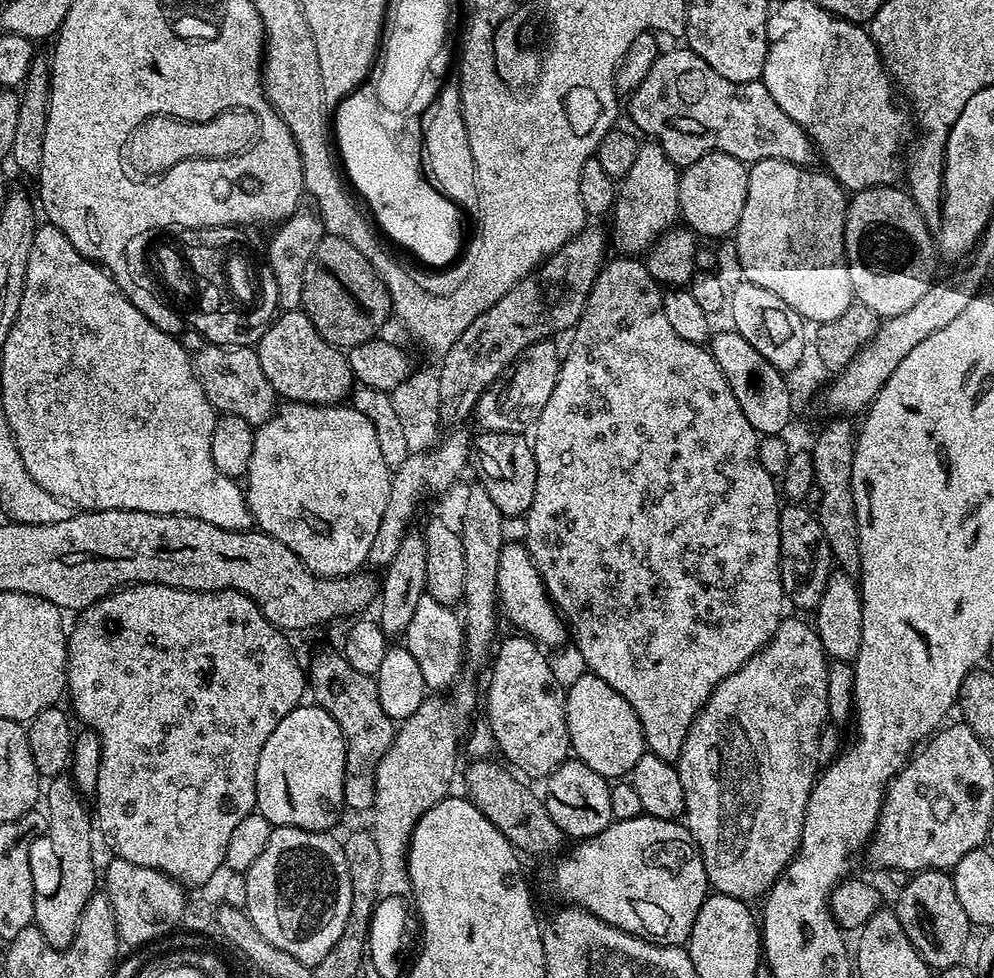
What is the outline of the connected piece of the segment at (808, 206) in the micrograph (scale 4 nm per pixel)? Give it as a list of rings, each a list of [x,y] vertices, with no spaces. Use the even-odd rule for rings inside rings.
[[[778,158],[758,160],[748,170],[746,206],[734,233],[736,260],[747,283],[778,294],[804,320],[822,325],[834,322],[854,303],[848,259],[844,256],[844,219],[848,213],[845,189],[827,171],[811,172],[808,166],[782,162]]]

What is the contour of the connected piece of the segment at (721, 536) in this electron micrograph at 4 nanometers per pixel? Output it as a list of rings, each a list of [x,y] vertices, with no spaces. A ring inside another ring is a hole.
[[[621,255],[621,260],[609,259],[601,268],[590,294],[586,298],[586,306],[582,310],[580,320],[575,328],[571,329],[570,337],[572,341],[562,352],[560,361],[560,373],[558,382],[554,386],[554,394],[550,394],[550,402],[542,410],[542,414],[537,418],[534,425],[536,437],[531,437],[532,453],[536,463],[536,481],[534,482],[534,502],[530,502],[530,510],[526,513],[528,522],[528,539],[526,547],[532,556],[534,566],[544,583],[544,589],[548,592],[548,597],[564,618],[568,626],[571,643],[576,643],[576,648],[580,651],[580,656],[584,659],[584,668],[592,672],[598,678],[605,680],[630,706],[634,706],[634,714],[638,714],[638,722],[642,726],[644,735],[644,747],[647,751],[653,752],[658,758],[675,762],[682,754],[682,742],[686,742],[686,734],[694,722],[694,718],[704,709],[704,703],[710,698],[710,694],[726,678],[730,678],[741,668],[746,661],[754,658],[756,652],[761,652],[768,647],[772,641],[772,635],[778,630],[781,620],[785,619],[786,597],[782,590],[780,581],[780,510],[782,507],[782,496],[778,491],[777,481],[762,468],[758,458],[758,450],[761,437],[746,422],[746,414],[742,414],[742,406],[738,406],[738,398],[734,398],[734,390],[730,390],[730,382],[722,374],[718,362],[714,362],[711,351],[704,344],[686,342],[686,338],[681,338],[670,326],[670,318],[666,318],[664,313],[664,297],[661,285],[657,284],[654,277],[650,274],[647,263],[643,259],[633,258],[631,255]]]

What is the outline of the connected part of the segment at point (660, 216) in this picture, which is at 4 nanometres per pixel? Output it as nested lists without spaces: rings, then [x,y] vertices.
[[[655,142],[640,144],[634,163],[630,166],[630,174],[626,174],[624,179],[619,181],[616,203],[613,204],[610,213],[611,239],[620,240],[625,253],[647,253],[648,249],[680,220],[678,202],[680,173],[681,169],[677,168],[674,162],[670,162],[670,158],[666,158],[666,150],[662,150],[660,144]]]

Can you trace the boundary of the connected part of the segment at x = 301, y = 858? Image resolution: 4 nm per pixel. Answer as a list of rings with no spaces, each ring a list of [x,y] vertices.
[[[273,827],[270,842],[266,842],[266,850],[262,850],[262,855],[248,872],[243,873],[243,877],[246,882],[243,909],[248,913],[250,922],[258,926],[258,934],[262,934],[266,942],[278,946],[278,950],[294,954],[298,962],[322,962],[322,958],[329,954],[331,947],[342,936],[350,917],[350,870],[346,870],[343,843],[328,832]]]

